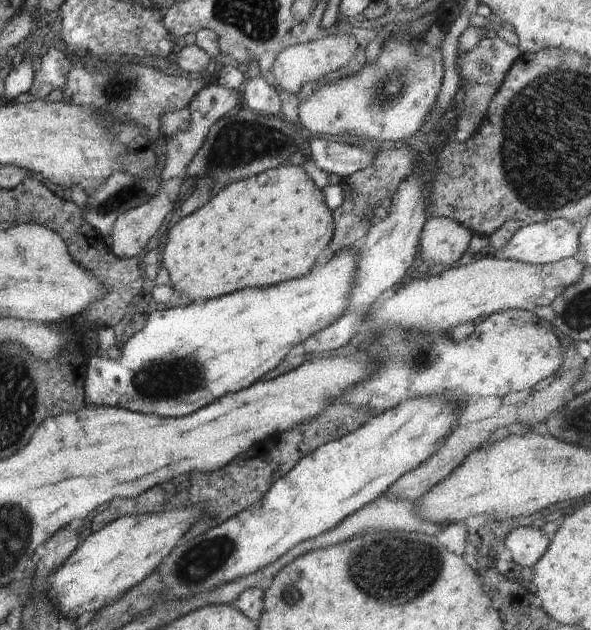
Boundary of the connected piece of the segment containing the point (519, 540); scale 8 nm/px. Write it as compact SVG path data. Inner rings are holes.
M529 523L525 527L516 528L504 540L507 558L517 565L533 567L548 549L550 538L540 528Z

